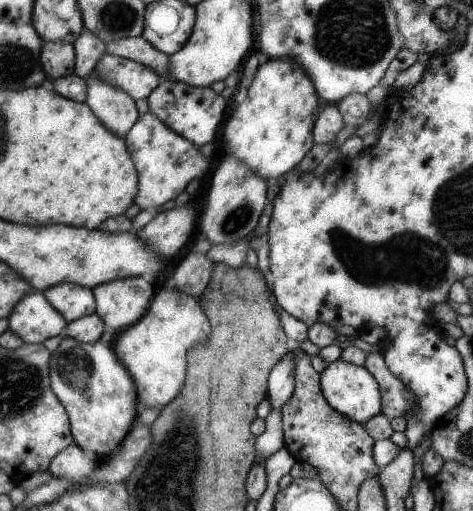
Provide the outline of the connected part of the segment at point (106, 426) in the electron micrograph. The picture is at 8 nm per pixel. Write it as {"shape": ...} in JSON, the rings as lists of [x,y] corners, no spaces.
{"shape":[[[62,334],[59,345],[50,352],[48,377],[52,392],[68,412],[72,441],[94,453],[98,460],[111,455],[129,433],[135,417],[135,389],[115,359],[113,351],[99,343],[81,343]]]}

